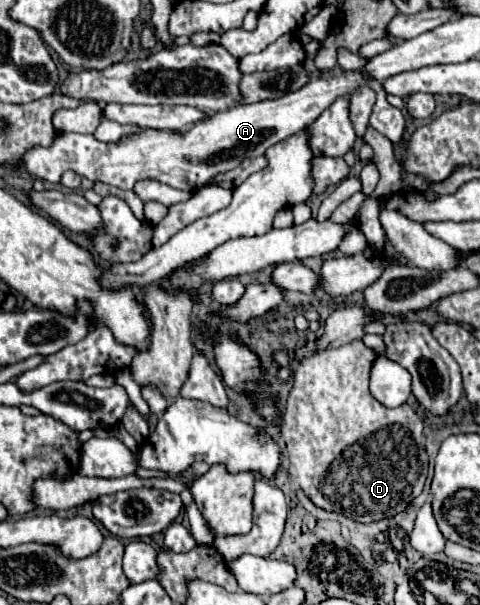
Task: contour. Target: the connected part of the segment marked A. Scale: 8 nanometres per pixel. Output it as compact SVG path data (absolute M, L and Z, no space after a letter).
M332 73L324 79L310 79L302 89L280 99L238 105L234 109L214 113L212 117L204 119L204 123L196 123L192 129L182 133L146 129L144 135L136 135L136 145L100 143L94 139L94 135L76 135L70 139L70 133L60 133L52 147L34 147L28 151L28 155L24 155L24 169L50 183L60 183L64 171L72 169L94 183L102 181L118 189L132 189L140 179L156 179L174 189L194 193L208 185L216 173L230 171L246 157L262 155L274 143L306 129L336 97L350 95L362 85L366 85L366 81L360 73Z

